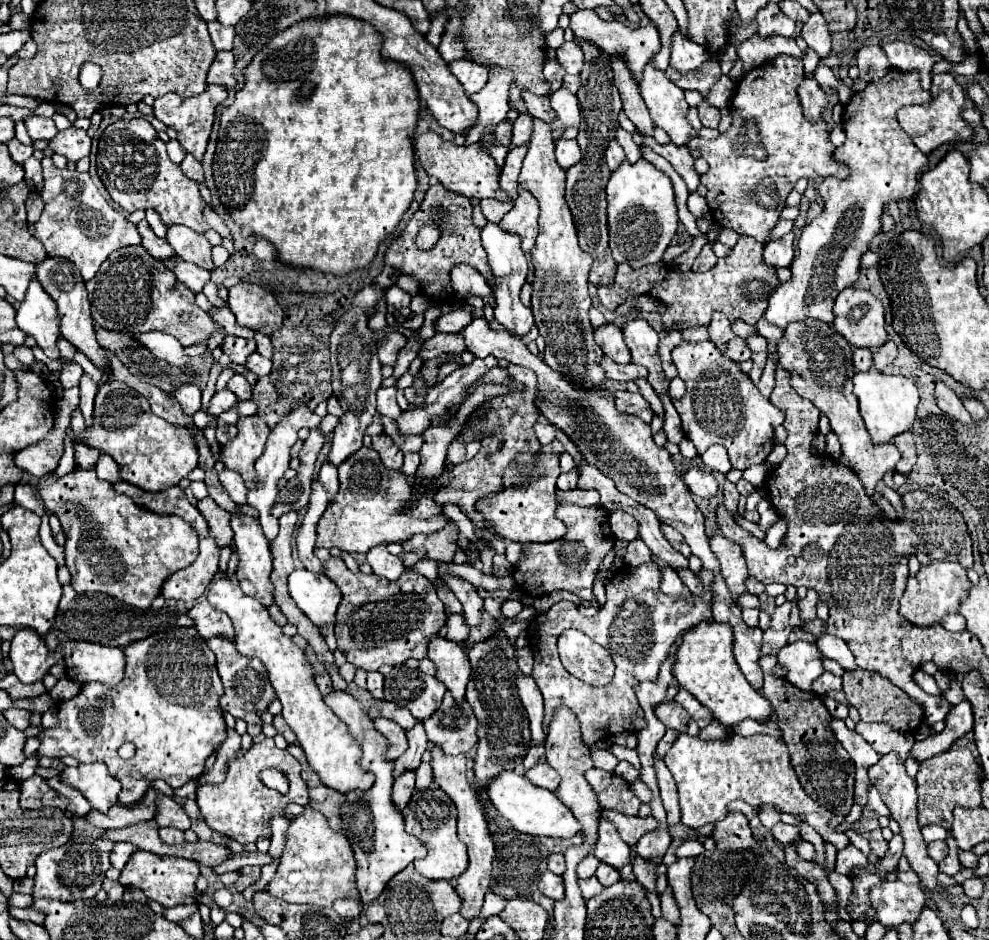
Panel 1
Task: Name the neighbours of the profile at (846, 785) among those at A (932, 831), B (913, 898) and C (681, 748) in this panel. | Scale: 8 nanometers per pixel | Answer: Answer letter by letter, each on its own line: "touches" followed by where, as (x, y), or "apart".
A: apart
B: apart
C: touches (800, 783)

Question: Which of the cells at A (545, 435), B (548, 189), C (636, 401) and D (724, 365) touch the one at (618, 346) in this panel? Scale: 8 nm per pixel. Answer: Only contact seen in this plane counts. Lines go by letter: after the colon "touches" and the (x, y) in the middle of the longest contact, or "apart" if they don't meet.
A: apart
B: touches (596, 343)
C: apart
D: apart

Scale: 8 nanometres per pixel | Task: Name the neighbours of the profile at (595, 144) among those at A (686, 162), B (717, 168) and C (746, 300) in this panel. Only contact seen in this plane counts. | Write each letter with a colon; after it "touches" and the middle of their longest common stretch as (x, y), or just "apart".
A: apart
B: apart
C: touches (613, 280)

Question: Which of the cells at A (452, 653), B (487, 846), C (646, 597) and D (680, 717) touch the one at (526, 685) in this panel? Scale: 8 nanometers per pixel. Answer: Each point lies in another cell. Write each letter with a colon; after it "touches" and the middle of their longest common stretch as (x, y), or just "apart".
A: apart
B: apart
C: touches (542, 700)
D: apart

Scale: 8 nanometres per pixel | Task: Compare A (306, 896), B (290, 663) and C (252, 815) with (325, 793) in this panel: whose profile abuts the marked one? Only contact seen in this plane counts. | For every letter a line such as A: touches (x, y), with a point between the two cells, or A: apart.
A: touches (325, 817)
B: touches (316, 773)
C: touches (300, 774)

